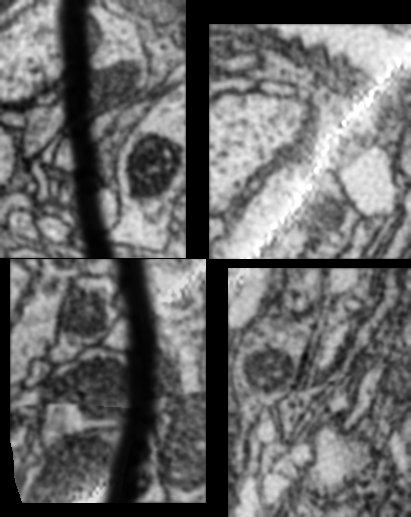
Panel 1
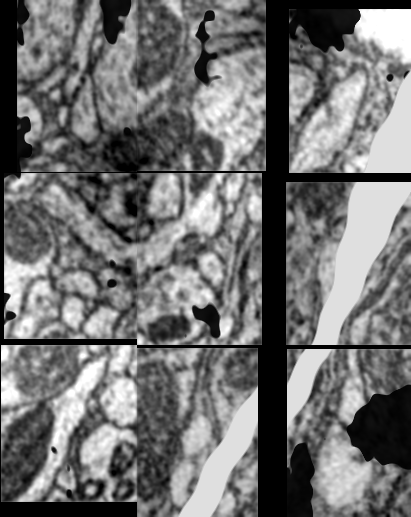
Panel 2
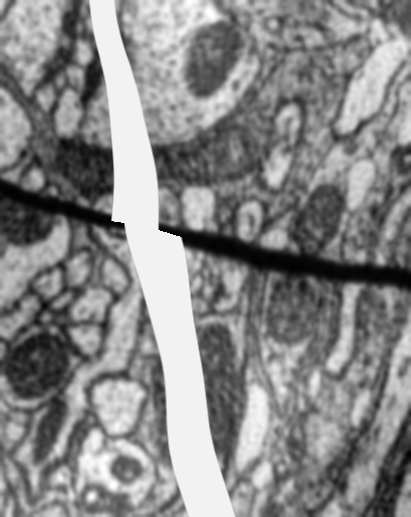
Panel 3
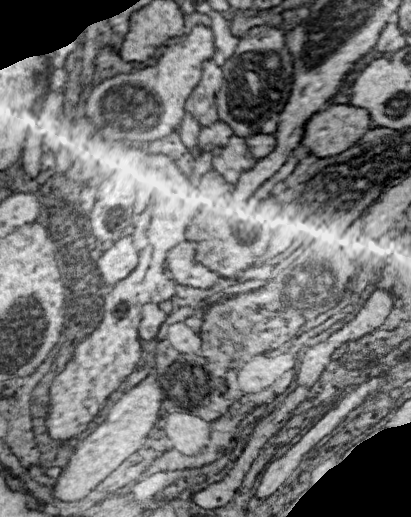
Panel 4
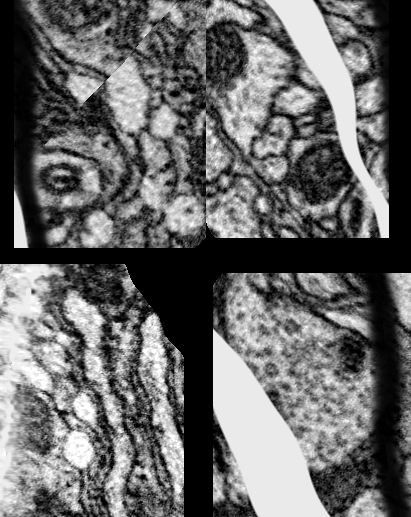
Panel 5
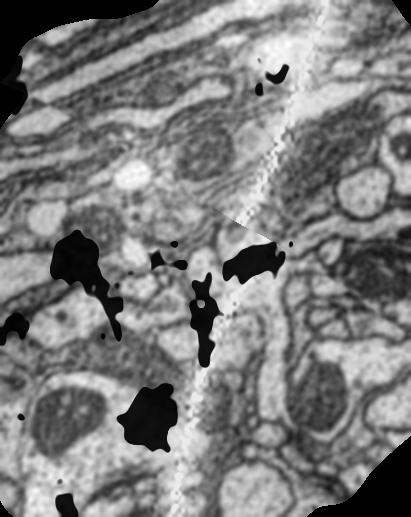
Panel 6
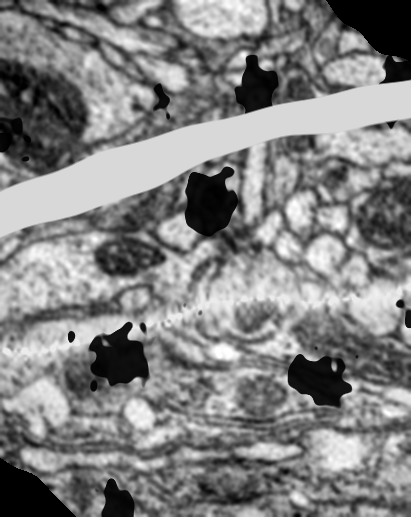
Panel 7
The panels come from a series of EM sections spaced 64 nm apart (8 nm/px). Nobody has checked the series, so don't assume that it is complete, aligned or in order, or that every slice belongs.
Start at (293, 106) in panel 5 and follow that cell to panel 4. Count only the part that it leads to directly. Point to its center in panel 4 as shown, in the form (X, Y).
(191, 126)

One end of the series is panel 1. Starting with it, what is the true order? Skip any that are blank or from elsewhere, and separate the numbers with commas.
1, 7, 2, 4, 6, 3, 5

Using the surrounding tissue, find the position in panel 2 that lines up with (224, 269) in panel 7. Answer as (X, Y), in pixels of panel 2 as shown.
(168, 263)

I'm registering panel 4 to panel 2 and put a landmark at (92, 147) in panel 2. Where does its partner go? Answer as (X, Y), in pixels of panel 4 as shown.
(51, 202)

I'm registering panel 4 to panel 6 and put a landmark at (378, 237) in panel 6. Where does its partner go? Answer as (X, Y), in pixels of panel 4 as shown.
(286, 103)

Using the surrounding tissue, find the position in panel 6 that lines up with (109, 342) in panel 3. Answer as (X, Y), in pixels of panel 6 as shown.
(324, 238)

